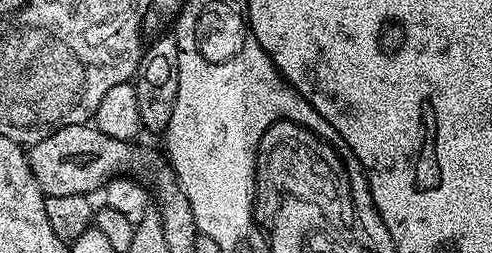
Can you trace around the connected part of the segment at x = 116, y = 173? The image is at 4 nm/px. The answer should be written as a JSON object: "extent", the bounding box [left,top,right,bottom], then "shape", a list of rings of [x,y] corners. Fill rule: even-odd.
{"extent":[29,124,146,196],"shape":[[[64,124],[55,127],[43,140],[38,140],[34,145],[29,145],[30,169],[43,196],[67,196],[73,192],[83,194],[93,193],[93,188],[101,189],[107,182],[125,177],[127,174],[138,174],[146,164],[146,156],[140,149],[128,140],[117,140],[100,131],[98,127],[84,124]]]}

